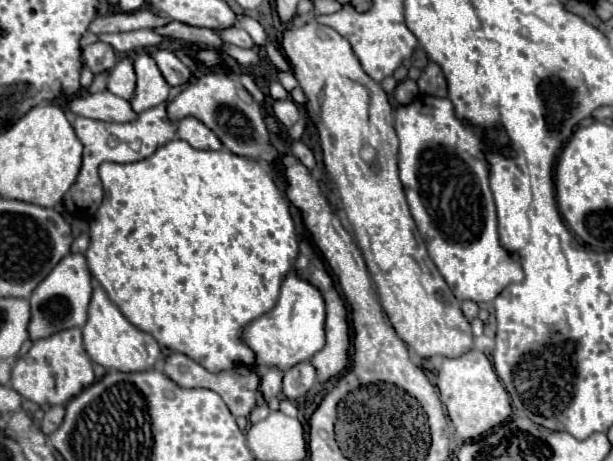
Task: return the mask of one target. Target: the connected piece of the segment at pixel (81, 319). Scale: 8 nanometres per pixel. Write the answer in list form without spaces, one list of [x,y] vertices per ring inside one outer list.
[[[68,253],[46,279],[40,281],[40,285],[30,295],[30,323],[28,323],[28,335],[30,341],[46,339],[58,331],[70,329],[70,327],[82,327],[86,323],[86,311],[92,297],[92,275],[88,271],[86,259],[80,253]]]

